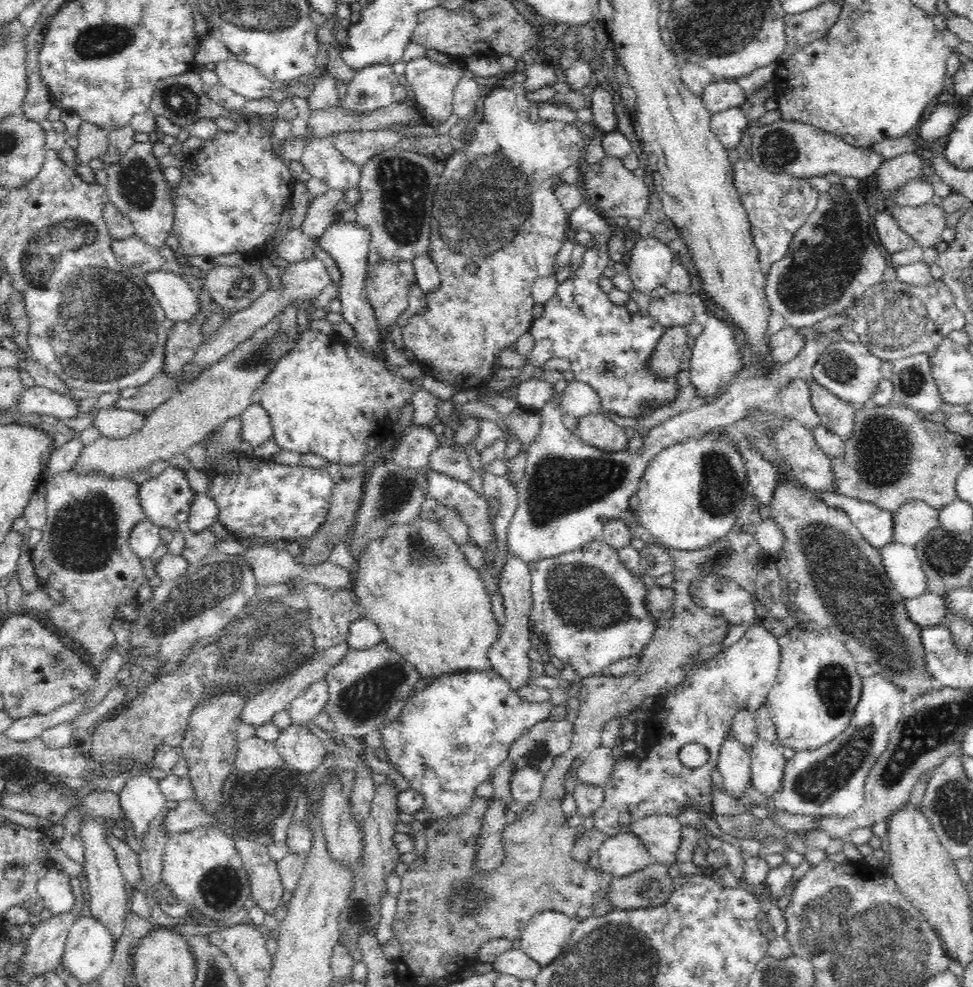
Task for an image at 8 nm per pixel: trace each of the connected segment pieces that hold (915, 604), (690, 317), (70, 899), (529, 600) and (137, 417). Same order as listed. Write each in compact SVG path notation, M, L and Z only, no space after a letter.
M928 590L920 596L907 598L905 603L908 615L923 627L935 627L942 624L950 612L946 598Z
M666 293L662 298L651 299L649 316L665 327L688 325L705 316L702 299L695 293Z
M52 867L37 883L37 894L54 915L75 913L76 892L70 874Z
M508 553L507 562L499 576L500 595L503 596L505 616L502 634L498 638L493 650L490 652L493 670L510 687L512 692L520 692L531 684L532 660L530 660L530 626L531 614L534 610L534 593L532 590L532 573L528 564L523 564Z
M112 406L98 412L94 426L102 436L124 439L138 435L146 427L147 416L147 412L122 410Z

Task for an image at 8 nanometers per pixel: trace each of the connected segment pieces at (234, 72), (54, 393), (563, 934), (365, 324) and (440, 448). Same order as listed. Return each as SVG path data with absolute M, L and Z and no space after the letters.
M234 58L218 62L216 66L220 83L241 94L248 100L266 98L276 83L262 74L255 66L238 62Z
M34 386L25 391L20 412L49 415L58 420L78 418L82 414L82 406L76 397L72 397L58 390Z
M547 911L528 922L521 937L521 949L542 968L552 964L573 936L577 923L566 914Z
M336 222L331 224L322 234L320 238L320 246L326 250L328 254L332 254L334 259L340 264L342 269L342 279L340 283L338 298L342 304L342 317L346 324L352 326L354 330L354 343L362 351L363 356L368 361L386 362L384 354L386 354L386 344L384 344L384 333L376 313L366 296L363 285L363 276L368 265L367 256L369 253L369 232L366 232L356 222Z
M451 441L447 444L438 443L435 450L429 454L429 464L432 470L442 474L452 475L454 478L468 481L474 470L468 462L463 450L454 448Z

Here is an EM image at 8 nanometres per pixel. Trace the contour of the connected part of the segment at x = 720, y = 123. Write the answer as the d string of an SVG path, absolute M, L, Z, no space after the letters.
M741 108L726 110L720 114L713 114L712 129L718 140L728 150L738 150L744 144L744 136L748 130L748 117Z

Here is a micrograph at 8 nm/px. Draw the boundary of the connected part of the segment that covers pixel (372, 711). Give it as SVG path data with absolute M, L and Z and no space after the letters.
M384 640L364 650L348 649L342 660L326 674L326 681L330 681L330 702L325 710L332 717L336 732L356 738L383 729L387 724L384 721L386 712L394 704L406 700L418 690L418 684L427 687L417 668Z

